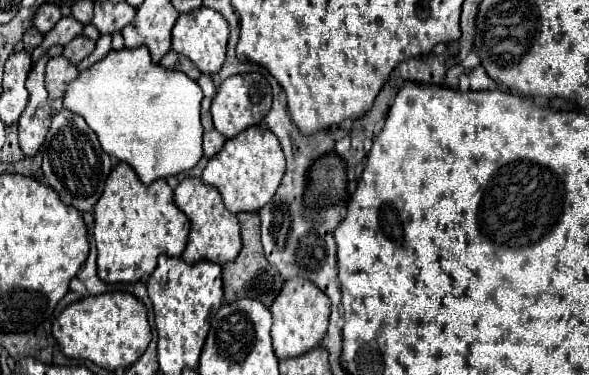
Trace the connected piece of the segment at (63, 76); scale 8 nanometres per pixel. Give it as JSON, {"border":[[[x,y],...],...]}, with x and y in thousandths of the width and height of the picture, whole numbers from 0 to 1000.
{"border":[[[90,152],[80,168],[80,195],[76,195],[76,232],[83,248],[83,264],[100,264],[110,253],[114,221],[121,221],[134,200],[131,173],[117,168],[117,157]]]}

